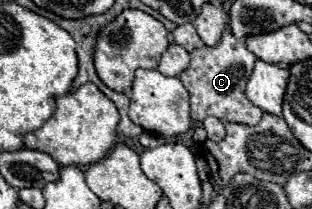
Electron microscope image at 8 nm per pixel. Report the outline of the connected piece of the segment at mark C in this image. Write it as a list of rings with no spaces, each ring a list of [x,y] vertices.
[[[226,31],[216,47],[202,47],[192,51],[190,65],[180,75],[180,81],[190,93],[190,117],[194,121],[204,121],[208,115],[214,115],[222,123],[260,123],[264,111],[260,111],[260,107],[254,107],[244,95],[246,83],[254,69],[254,61],[256,55],[250,53],[246,45],[232,35],[232,31]]]

